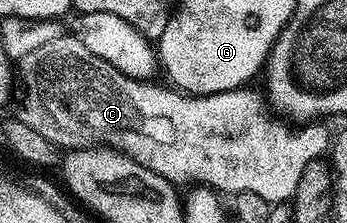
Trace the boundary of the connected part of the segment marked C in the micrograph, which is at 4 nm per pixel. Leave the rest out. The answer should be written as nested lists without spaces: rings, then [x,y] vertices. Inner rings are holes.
[[[75,34],[54,38],[54,42],[26,54],[26,58],[19,61],[18,76],[24,79],[24,88],[28,91],[24,96],[22,119],[57,149],[115,148],[177,186],[203,186],[217,194],[249,192],[266,198],[271,205],[283,204],[295,196],[302,170],[306,170],[310,162],[321,159],[330,148],[330,136],[328,140],[323,123],[308,122],[297,127],[300,128],[297,132],[290,132],[279,124],[279,119],[271,120],[260,109],[251,87],[193,96],[171,87],[162,88],[157,82],[135,80],[98,58],[98,54],[86,50]]]

